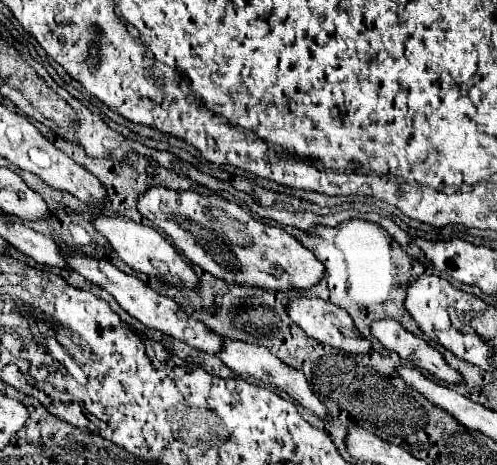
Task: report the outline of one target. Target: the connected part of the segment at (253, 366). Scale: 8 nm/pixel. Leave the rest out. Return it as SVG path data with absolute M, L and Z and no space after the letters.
M224 339L222 351L218 351L216 357L218 357L230 371L234 371L236 375L250 375L250 377L256 377L258 381L262 381L262 383L266 383L266 385L274 385L274 387L286 391L294 401L298 401L304 409L312 411L312 413L318 415L320 419L326 417L326 411L322 409L322 403L320 403L318 397L312 393L312 389L310 389L310 385L306 383L306 377L302 375L302 371L296 371L296 369L288 367L286 363L282 363L282 361L280 361L276 355L272 355L266 347L250 345L250 343L236 341L236 339Z

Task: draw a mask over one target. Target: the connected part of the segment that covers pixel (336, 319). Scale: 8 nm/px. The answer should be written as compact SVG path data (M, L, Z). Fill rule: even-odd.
M296 297L286 305L286 313L288 317L312 339L324 343L324 345L332 345L338 347L342 351L348 353L370 353L370 343L366 339L360 337L360 333L354 327L354 321L350 319L350 315L346 311L342 311L340 307L334 307L332 303L326 303L322 299L308 299L308 297Z

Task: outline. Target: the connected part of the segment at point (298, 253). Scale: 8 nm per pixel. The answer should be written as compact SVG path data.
M150 187L138 195L136 207L138 213L150 219L178 251L214 277L284 291L290 287L312 287L324 275L322 263L306 251L294 235L286 233L282 227L254 219L248 211L220 195Z

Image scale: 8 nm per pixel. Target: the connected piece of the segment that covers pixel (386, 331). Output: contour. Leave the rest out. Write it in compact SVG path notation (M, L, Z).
M396 319L374 321L370 325L370 333L386 349L398 353L400 359L410 361L410 365L414 365L430 375L436 375L440 381L446 381L446 383L460 381L460 375L450 365L446 365L442 355L432 345L428 345L424 339L408 333Z

